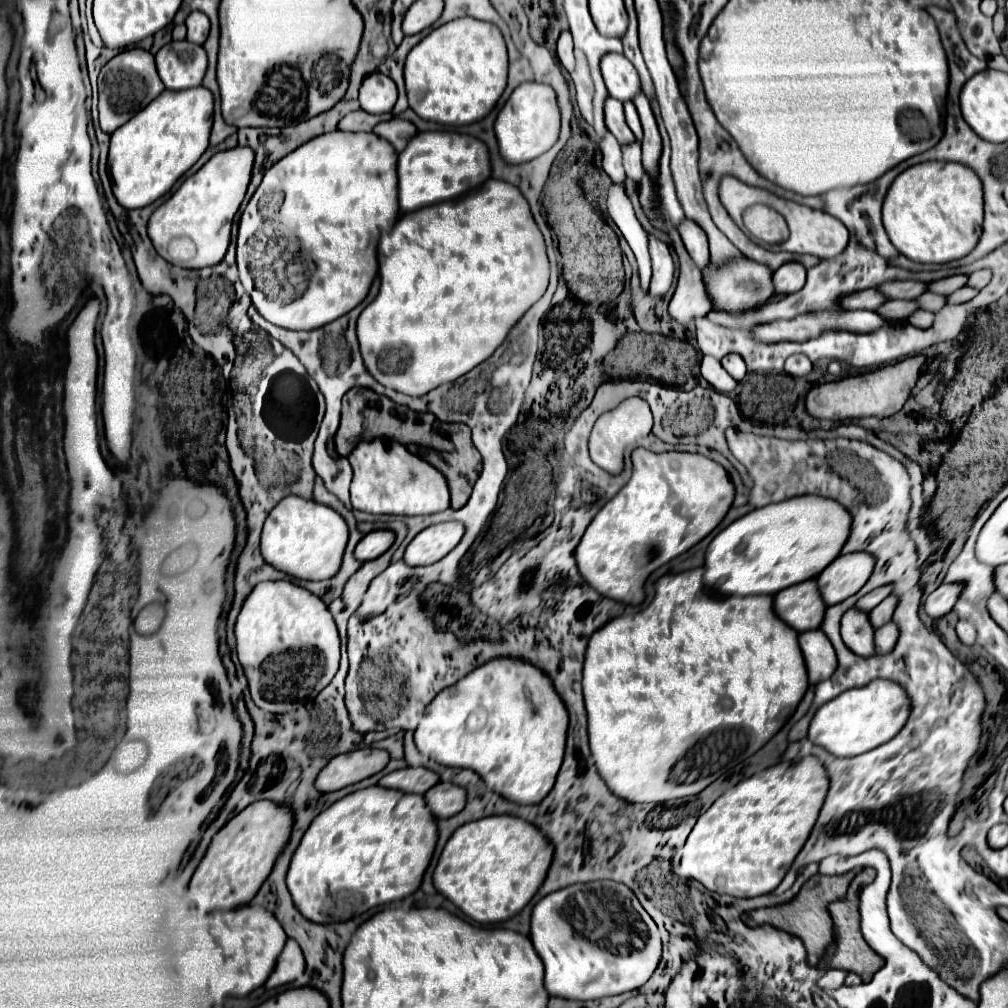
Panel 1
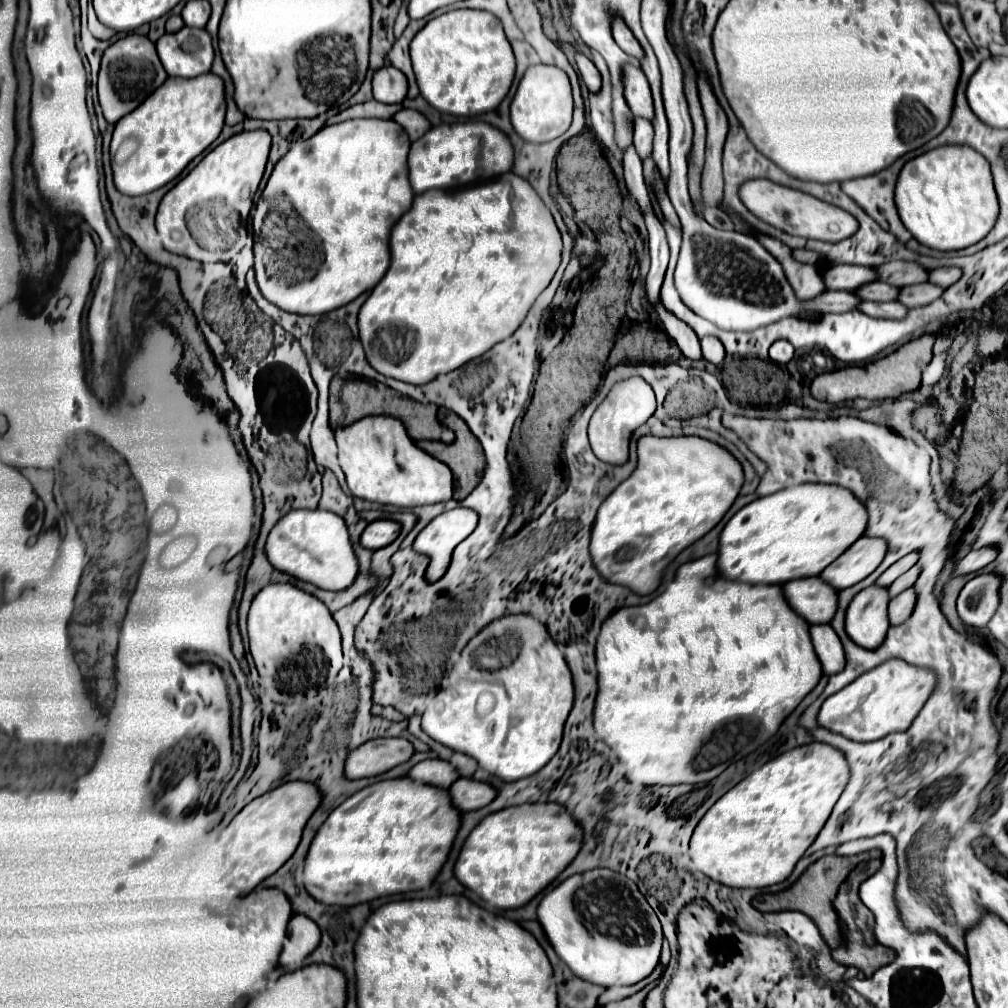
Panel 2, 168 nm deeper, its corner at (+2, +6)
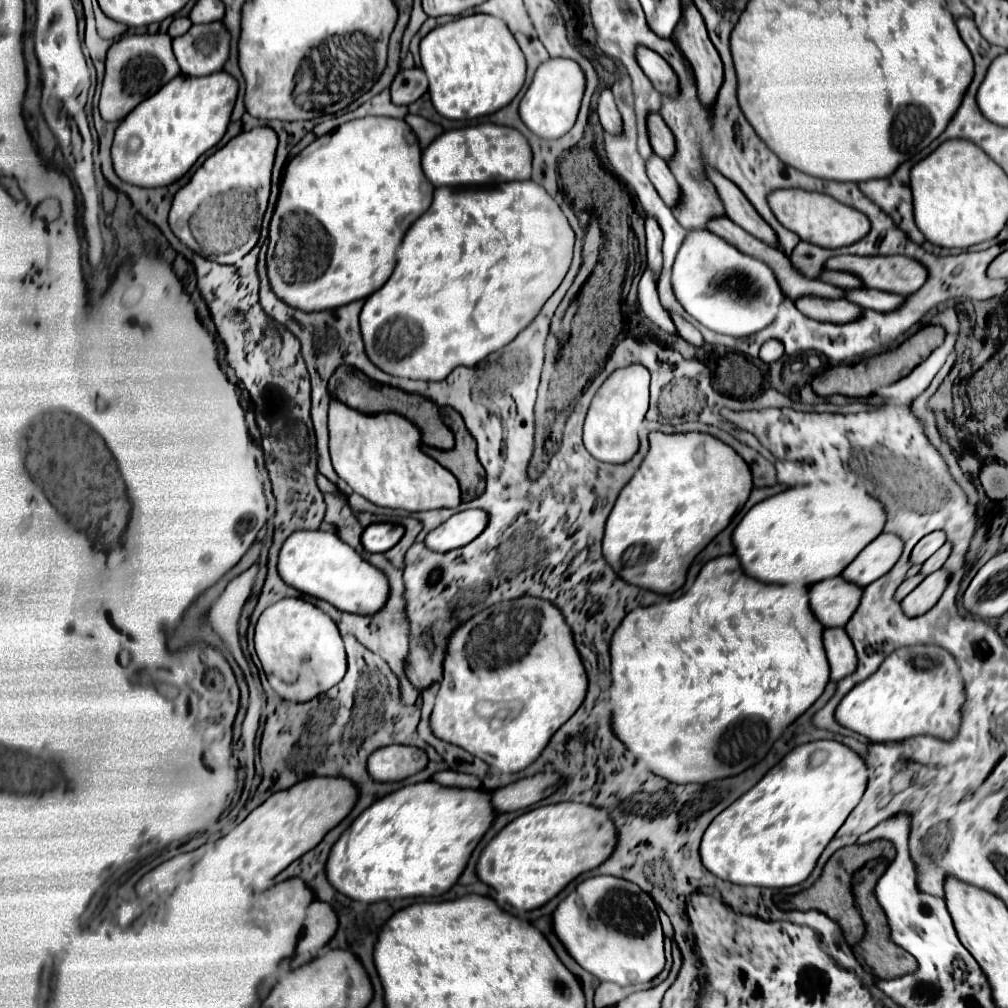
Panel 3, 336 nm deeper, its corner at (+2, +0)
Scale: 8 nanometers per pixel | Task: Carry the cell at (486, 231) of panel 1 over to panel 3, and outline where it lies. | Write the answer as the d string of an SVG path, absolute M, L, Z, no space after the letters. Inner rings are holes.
M523 180L523 182L503 182L497 184L493 190L455 190L455 188L437 188L433 194L433 202L429 210L413 222L413 226L407 230L403 244L399 248L397 256L397 266L391 278L385 282L383 288L373 292L361 310L361 334L365 342L365 352L371 358L371 362L391 374L391 376L401 376L401 378L411 378L411 380L423 380L423 382L441 382L445 380L453 368L457 366L475 366L481 362L487 354L497 352L499 348L507 346L523 328L531 324L531 320L539 314L543 308L545 300L559 288L563 282L567 268L571 264L573 256L573 242L575 234L557 206L557 202L533 180Z

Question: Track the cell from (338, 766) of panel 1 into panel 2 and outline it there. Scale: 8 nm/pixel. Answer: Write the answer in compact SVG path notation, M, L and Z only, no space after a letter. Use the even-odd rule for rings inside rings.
M377 738L365 742L349 754L345 762L345 774L351 780L379 776L407 762L413 754L413 744L405 738Z

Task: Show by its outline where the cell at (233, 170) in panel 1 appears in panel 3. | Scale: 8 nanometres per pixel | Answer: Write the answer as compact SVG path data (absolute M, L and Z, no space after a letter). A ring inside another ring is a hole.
M253 128L211 154L175 194L169 214L173 234L187 248L217 264L235 264L249 254L259 240L261 218L257 216L263 216L269 200L275 148L277 136L271 128ZM251 232L255 232L255 242L249 242Z

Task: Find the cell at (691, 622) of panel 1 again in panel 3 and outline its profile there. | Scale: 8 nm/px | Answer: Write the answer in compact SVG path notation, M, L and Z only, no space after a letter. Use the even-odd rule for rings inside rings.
M731 554L707 562L697 574L693 586L683 596L665 598L659 604L647 608L635 608L633 612L629 612L611 638L611 680L613 680L611 730L615 732L615 736L625 744L629 752L633 752L639 760L645 762L649 772L673 784L701 784L701 782L707 784L717 778L735 776L747 770L749 766L757 764L759 760L763 760L765 754L771 750L773 742L783 734L783 730L821 696L825 684L829 682L827 658L823 656L823 642L821 642L823 626L813 616L809 606L805 612L805 600L807 600L807 588L791 586L791 584L787 586L759 584L757 580L751 580L739 568L737 556Z

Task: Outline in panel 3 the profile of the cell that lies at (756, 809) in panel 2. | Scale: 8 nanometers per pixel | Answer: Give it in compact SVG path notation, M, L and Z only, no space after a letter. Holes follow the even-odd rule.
M831 740L797 746L749 792L715 816L699 848L703 866L739 886L795 886L811 874L845 816L861 800L865 786L867 766L847 746Z

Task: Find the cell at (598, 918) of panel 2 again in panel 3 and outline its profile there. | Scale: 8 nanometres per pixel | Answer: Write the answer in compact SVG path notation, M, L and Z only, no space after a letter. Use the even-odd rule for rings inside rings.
M593 876L583 880L553 912L553 932L565 946L567 954L589 974L597 976L601 982L615 982L619 986L633 986L641 982L651 982L665 966L663 956L663 932L657 916L657 908L649 894L639 886L615 878L615 876Z

